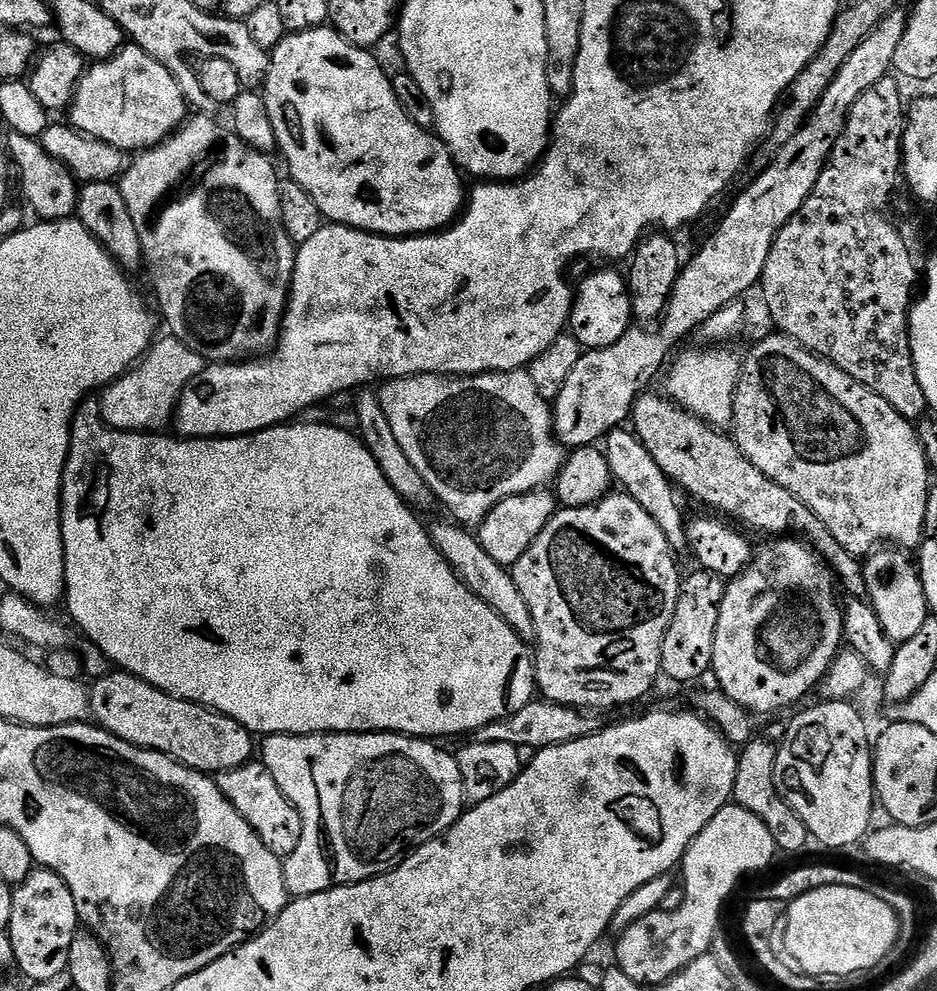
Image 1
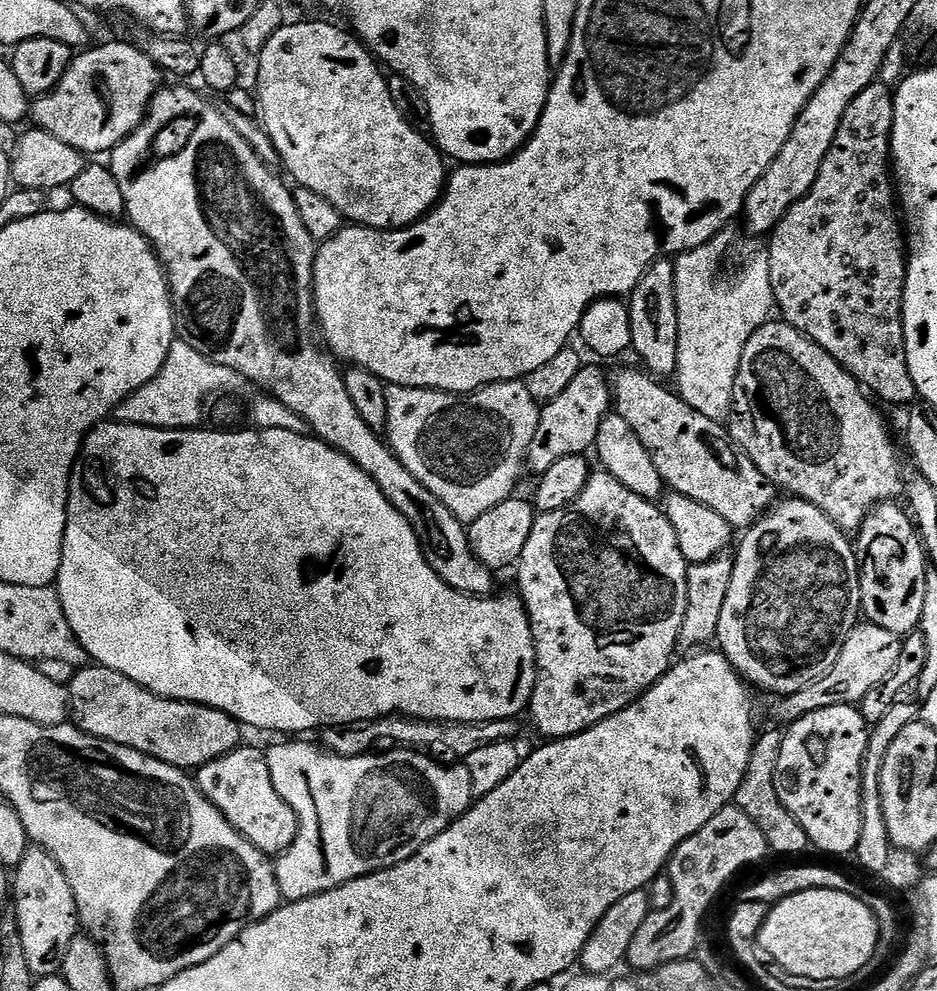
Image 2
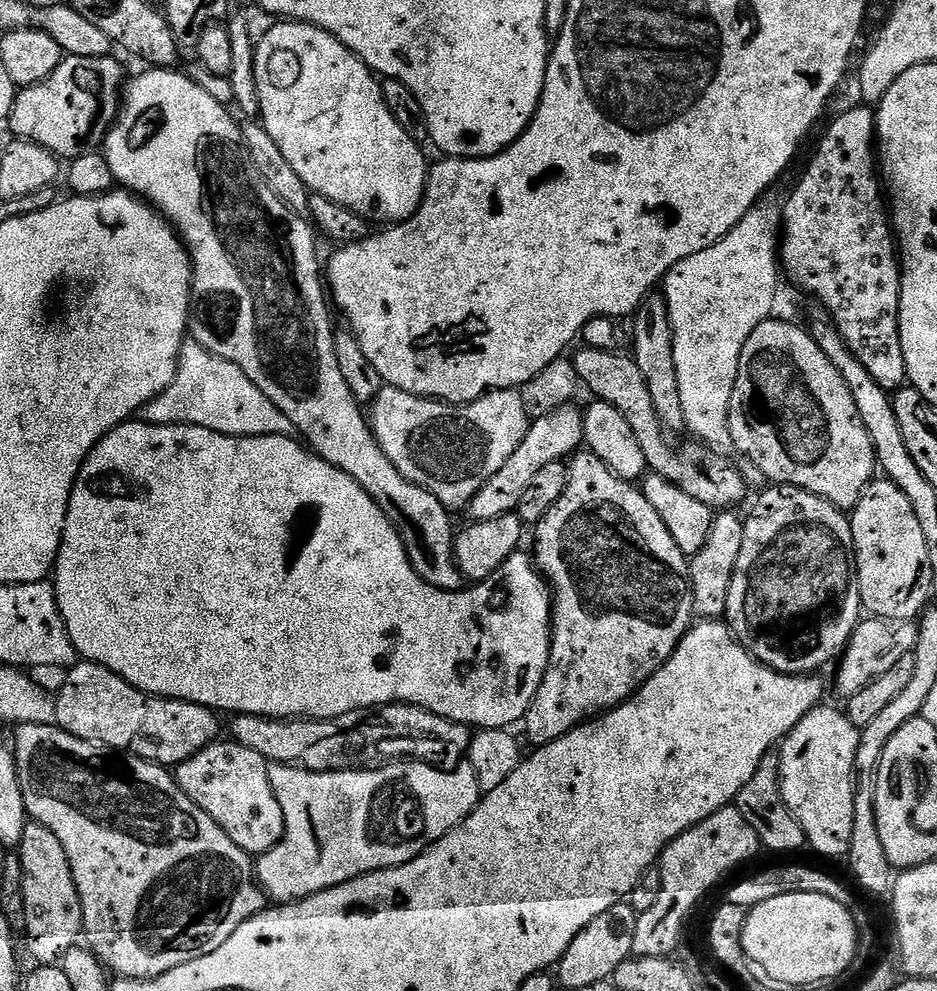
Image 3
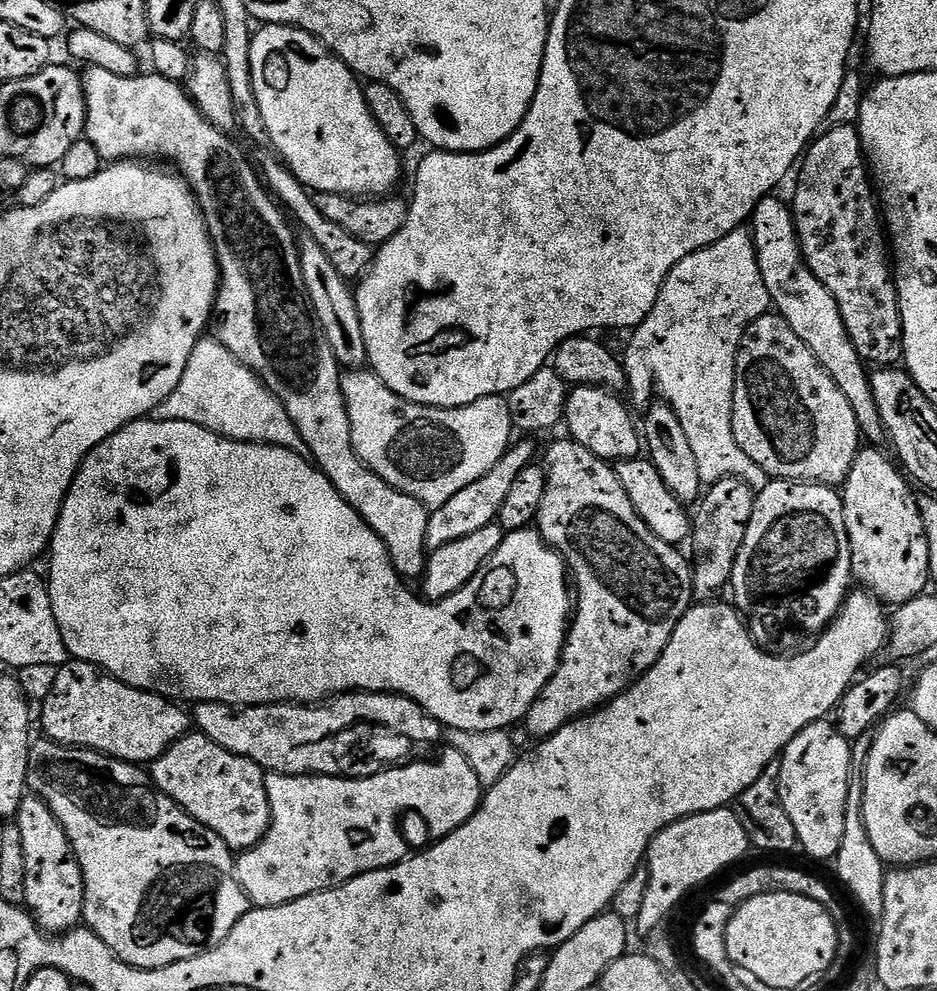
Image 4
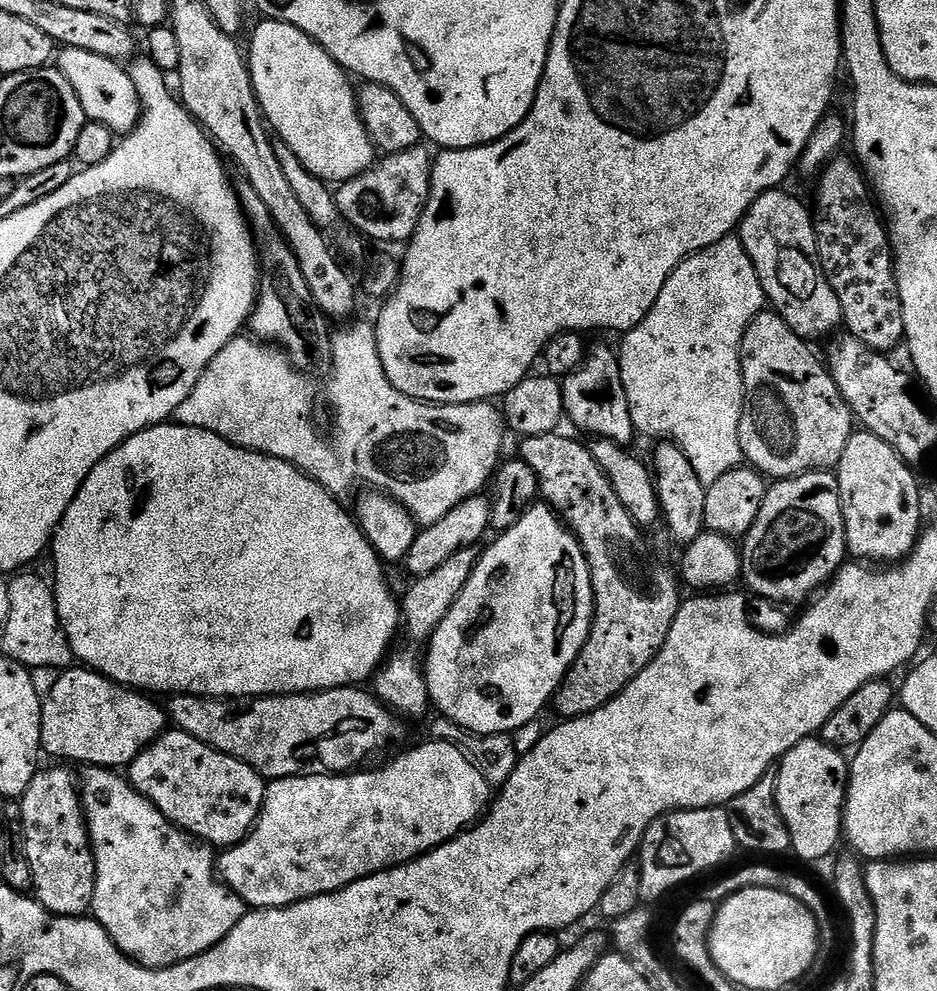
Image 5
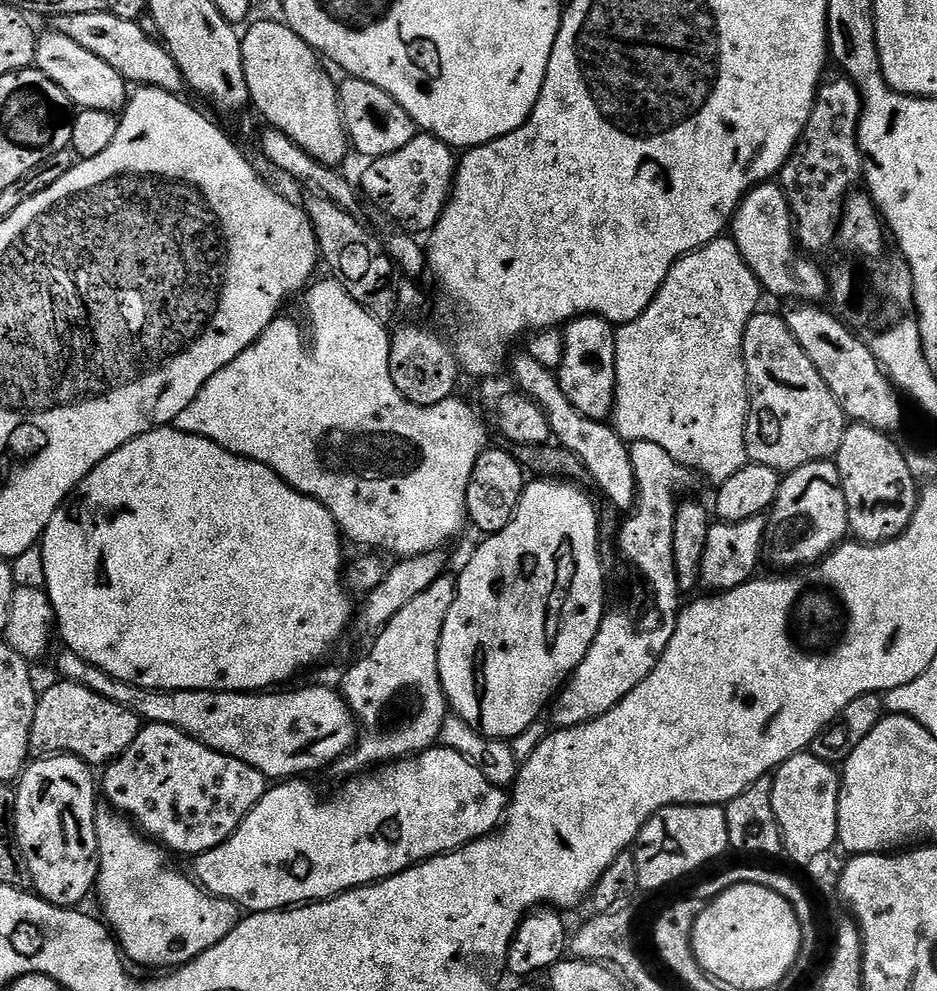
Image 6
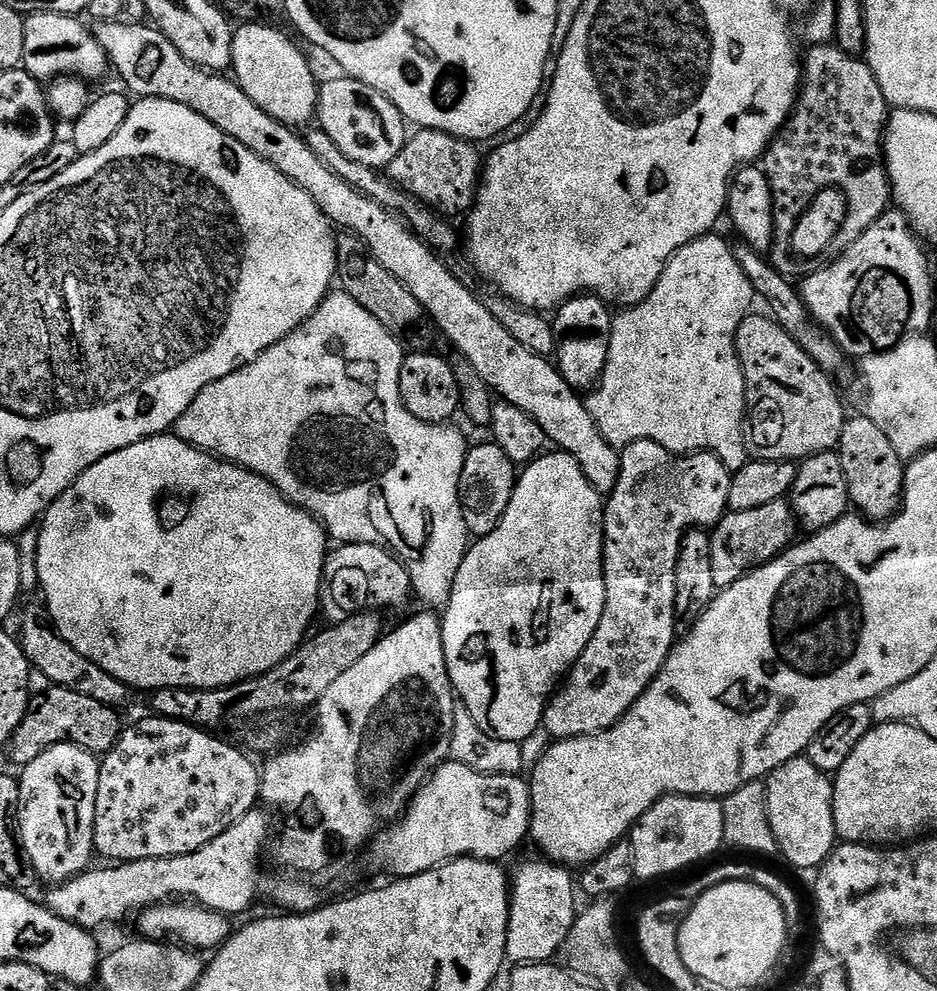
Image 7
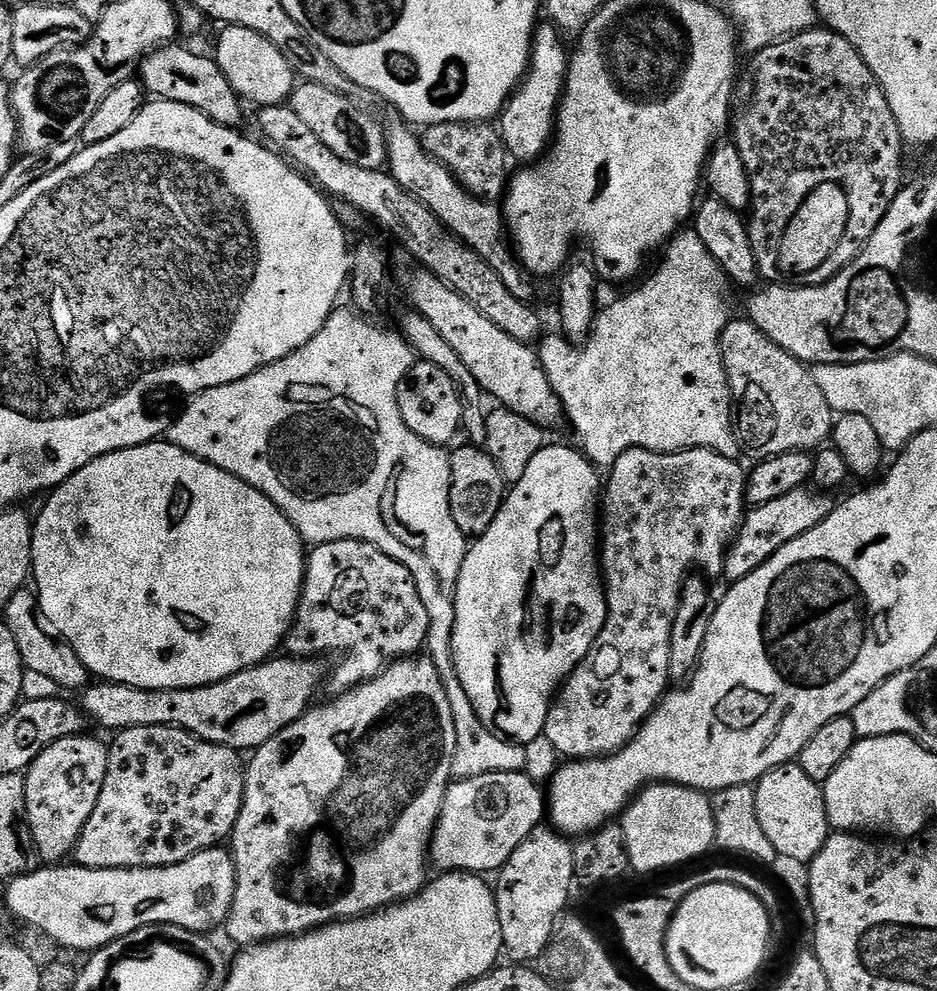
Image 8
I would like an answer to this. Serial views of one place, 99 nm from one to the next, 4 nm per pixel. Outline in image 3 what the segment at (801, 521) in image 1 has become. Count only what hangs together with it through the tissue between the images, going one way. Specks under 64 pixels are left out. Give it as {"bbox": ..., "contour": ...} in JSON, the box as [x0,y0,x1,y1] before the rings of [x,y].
{"bbox":[571,347,750,510],"contour":[[[581,347],[577,356],[571,357],[574,370],[578,370],[578,378],[585,389],[593,392],[595,399],[601,404],[614,406],[630,422],[630,430],[634,430],[634,438],[638,438],[638,446],[642,446],[642,454],[646,454],[649,469],[655,475],[666,478],[674,486],[678,486],[690,498],[698,498],[707,508],[713,510],[732,510],[744,500],[750,491],[750,485],[744,479],[739,467],[728,461],[725,453],[717,452],[707,444],[691,442],[680,444],[675,448],[660,425],[658,414],[654,412],[654,402],[650,402],[650,390],[646,390],[646,378],[642,378],[642,370],[638,370],[635,359],[631,355],[606,348]]]}

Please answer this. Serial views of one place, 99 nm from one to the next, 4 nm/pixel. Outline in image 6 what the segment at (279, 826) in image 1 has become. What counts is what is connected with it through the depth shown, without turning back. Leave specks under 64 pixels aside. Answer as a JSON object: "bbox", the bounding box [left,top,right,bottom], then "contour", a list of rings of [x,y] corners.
{"bbox":[102,723,266,858],"contour":[[[145,723],[138,738],[111,764],[103,769],[102,796],[117,813],[123,814],[145,836],[156,841],[169,853],[181,852],[195,858],[214,850],[238,830],[238,826],[264,797],[266,777],[238,758],[230,758],[218,750],[202,746],[182,730],[165,724]]]}

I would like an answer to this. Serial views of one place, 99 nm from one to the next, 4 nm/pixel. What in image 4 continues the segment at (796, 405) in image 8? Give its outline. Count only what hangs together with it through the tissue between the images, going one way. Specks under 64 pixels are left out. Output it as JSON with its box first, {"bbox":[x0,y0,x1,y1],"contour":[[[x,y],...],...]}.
{"bbox":[732,314,862,486],"contour":[[[765,314],[760,316],[744,332],[744,343],[740,345],[740,352],[736,355],[736,390],[734,392],[734,410],[732,411],[732,421],[734,422],[734,438],[738,442],[738,446],[741,450],[747,454],[747,456],[750,457],[761,470],[767,472],[769,477],[778,480],[802,480],[813,484],[826,484],[829,486],[843,485],[844,480],[850,474],[850,466],[856,460],[856,453],[859,452],[862,447],[862,433],[860,431],[860,427],[858,426],[858,418],[854,418],[854,410],[850,410],[850,402],[846,398],[846,394],[842,394],[842,390],[838,390],[838,386],[826,374],[826,370],[818,362],[816,355],[808,349],[806,342],[802,342],[798,338],[798,334],[794,334],[794,330],[790,330],[790,326],[784,321],[784,317],[779,314]]]}

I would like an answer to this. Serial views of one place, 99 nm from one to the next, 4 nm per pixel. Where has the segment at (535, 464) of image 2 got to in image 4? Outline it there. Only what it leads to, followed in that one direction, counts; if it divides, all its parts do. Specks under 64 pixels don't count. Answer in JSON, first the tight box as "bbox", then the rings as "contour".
{"bbox":[426,438,537,549],"contour":[[[524,438],[521,440],[524,440],[521,444],[519,442],[513,443],[504,457],[482,479],[478,482],[470,482],[470,486],[466,486],[466,490],[458,490],[458,494],[454,494],[454,498],[450,498],[450,502],[446,502],[441,508],[431,509],[426,537],[426,544],[429,549],[446,546],[446,542],[458,542],[458,538],[466,538],[466,534],[474,534],[476,531],[482,530],[482,526],[490,526],[497,523],[502,510],[502,502],[506,502],[506,494],[510,494],[510,486],[514,486],[515,480],[518,479],[518,474],[522,474],[522,470],[526,470],[529,464],[537,459],[536,448],[528,441],[531,439]]]}

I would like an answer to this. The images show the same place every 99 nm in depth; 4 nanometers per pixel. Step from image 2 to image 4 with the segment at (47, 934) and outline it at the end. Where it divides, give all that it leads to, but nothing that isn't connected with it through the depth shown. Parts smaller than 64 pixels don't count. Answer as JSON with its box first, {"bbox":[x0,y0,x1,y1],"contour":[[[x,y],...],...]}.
{"bbox":[14,794,84,934],"contour":[[[35,794],[24,797],[24,804],[20,812],[14,817],[14,822],[20,827],[22,834],[22,848],[26,850],[26,898],[24,904],[31,912],[32,919],[37,926],[49,934],[63,934],[71,932],[84,918],[84,875],[80,863],[72,849],[70,838],[66,830],[58,822],[58,818],[50,810],[46,801]]]}

